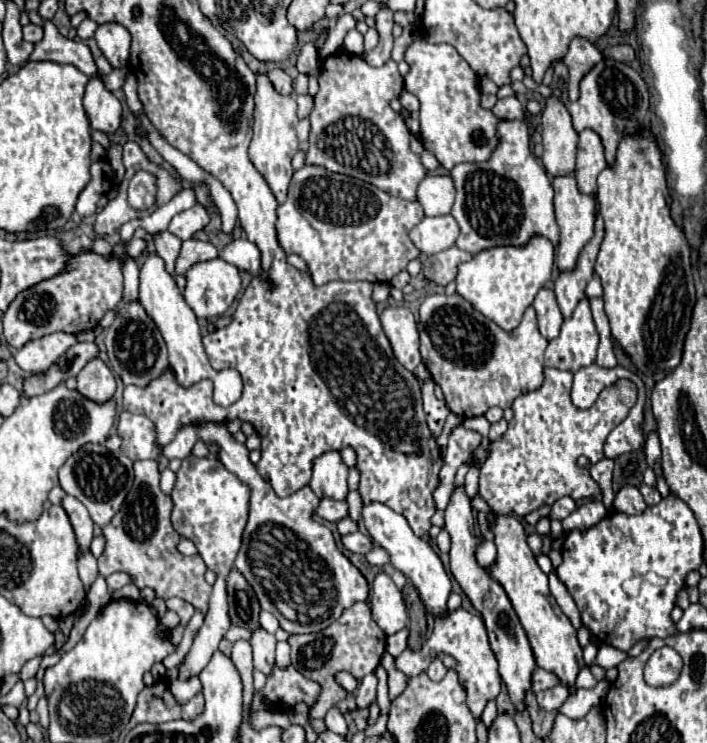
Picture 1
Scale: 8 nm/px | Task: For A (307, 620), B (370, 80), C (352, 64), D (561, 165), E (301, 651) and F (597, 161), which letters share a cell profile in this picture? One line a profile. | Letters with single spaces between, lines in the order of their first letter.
A
B C
D
E
F

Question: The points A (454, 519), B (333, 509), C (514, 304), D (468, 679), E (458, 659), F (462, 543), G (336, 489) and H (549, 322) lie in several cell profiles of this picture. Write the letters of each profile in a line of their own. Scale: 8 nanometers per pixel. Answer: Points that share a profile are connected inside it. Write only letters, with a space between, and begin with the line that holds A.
A F
B
C
D E
G
H

